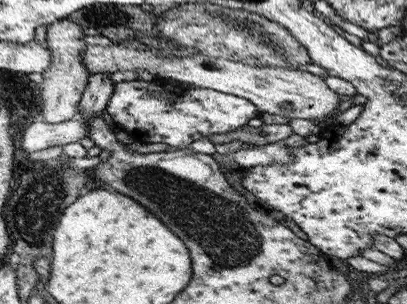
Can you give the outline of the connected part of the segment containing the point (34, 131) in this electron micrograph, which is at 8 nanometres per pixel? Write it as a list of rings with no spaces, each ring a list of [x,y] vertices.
[[[75,117],[58,124],[46,124],[39,118],[26,126],[26,130],[20,136],[20,148],[24,154],[52,148],[52,146],[64,146],[78,142],[86,136],[86,126]]]

